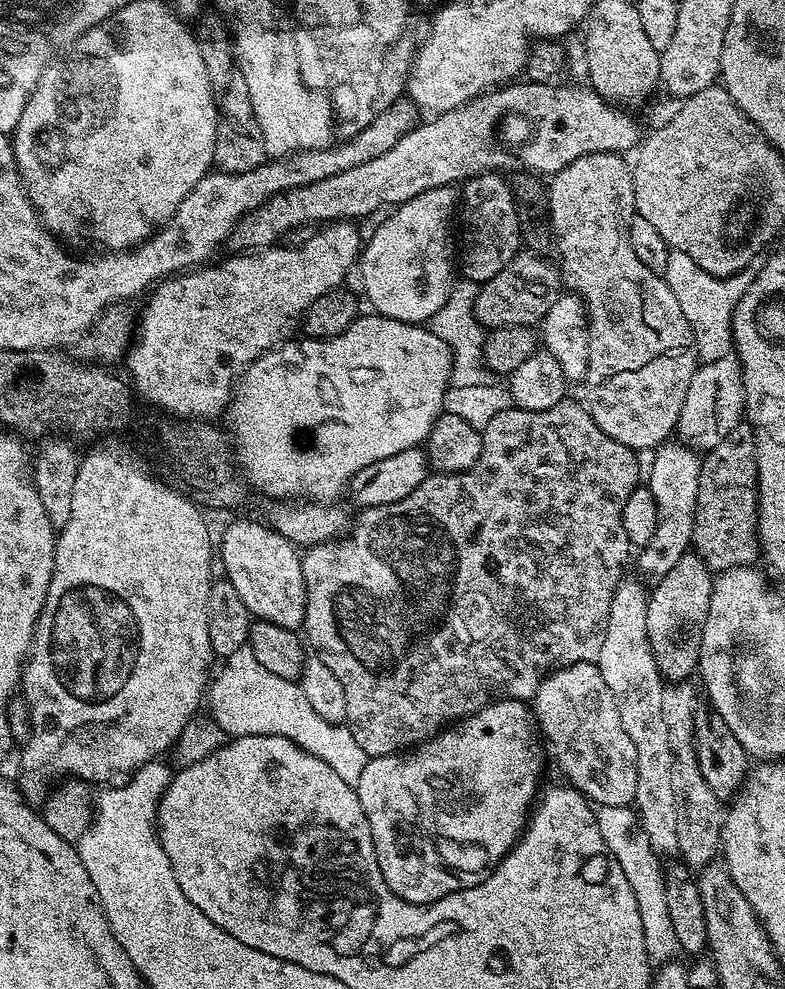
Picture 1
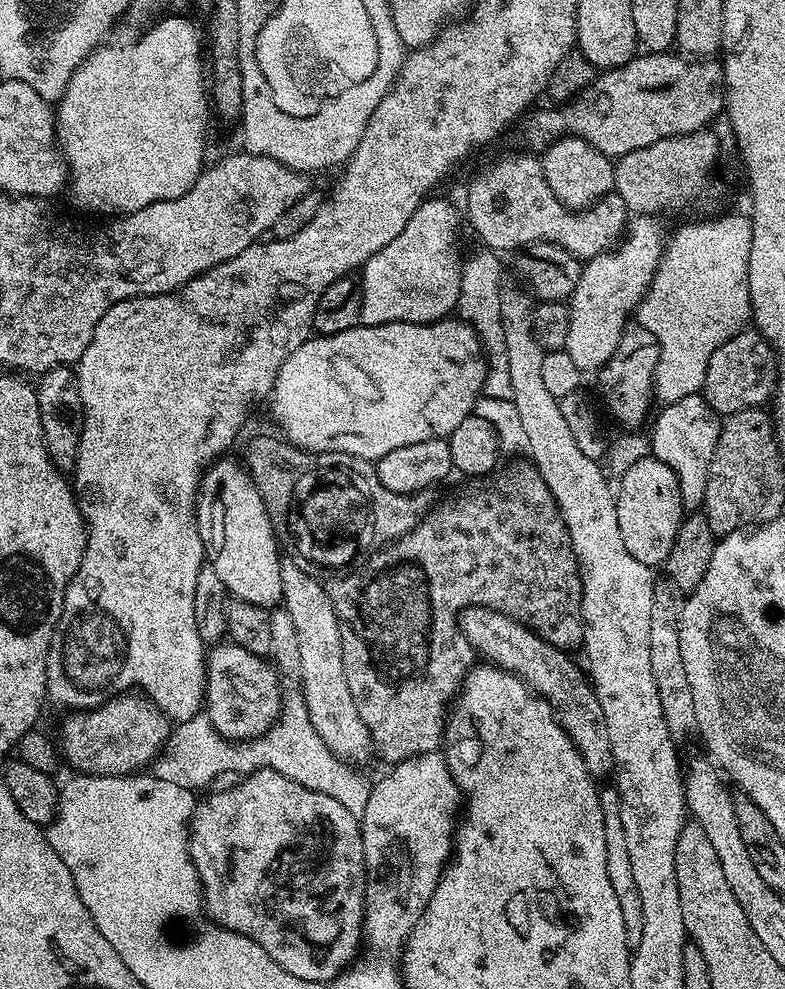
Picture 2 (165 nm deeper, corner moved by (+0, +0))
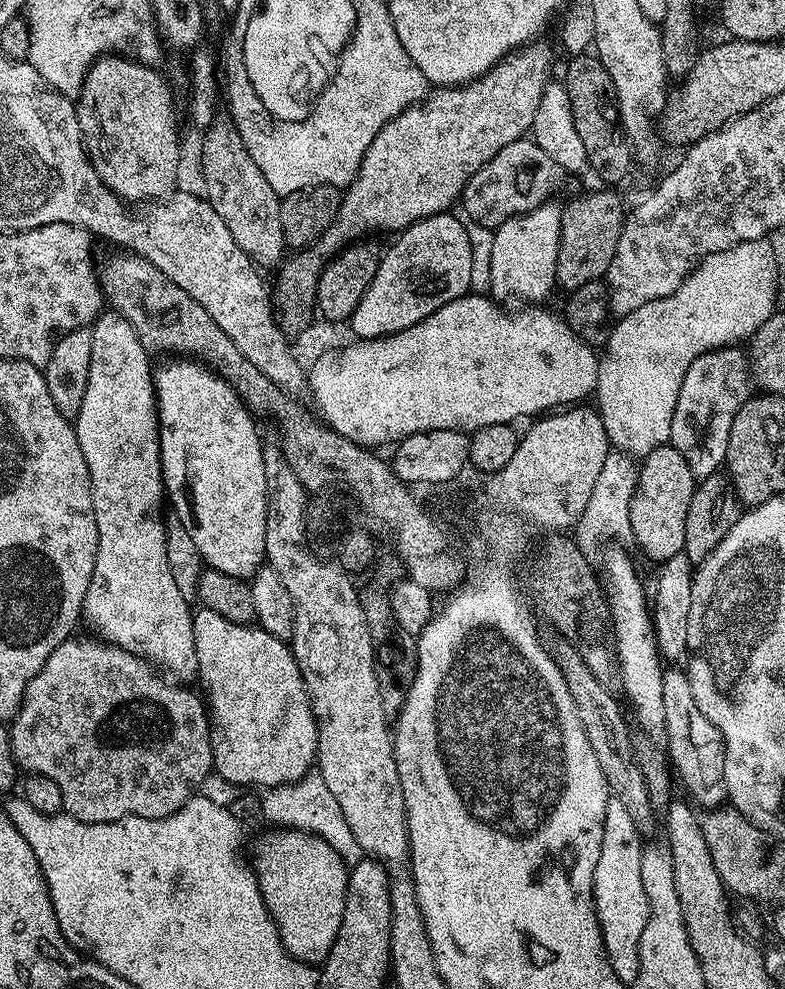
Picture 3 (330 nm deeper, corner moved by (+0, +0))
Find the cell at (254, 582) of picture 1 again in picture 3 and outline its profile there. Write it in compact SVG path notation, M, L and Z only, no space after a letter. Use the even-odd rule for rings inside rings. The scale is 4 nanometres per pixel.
M195 358L169 360L172 361L161 368L159 365L154 372L156 417L160 419L160 465L167 503L172 503L175 519L191 528L194 546L198 546L200 559L207 567L251 581L265 563L268 505L264 444L256 433L257 421L244 407L240 395L209 365Z

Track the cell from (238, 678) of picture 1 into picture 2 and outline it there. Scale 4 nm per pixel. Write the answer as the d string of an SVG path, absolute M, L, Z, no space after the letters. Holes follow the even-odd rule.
M299 691L283 697L280 716L269 731L251 741L243 741L244 752L248 752L248 773L258 769L270 768L286 774L294 782L306 786L315 792L330 794L330 798L338 798L342 806L346 806L349 817L359 818L366 810L366 798L370 787L355 772L351 763L335 756L318 738L314 726L310 722L310 714L304 705L304 697Z

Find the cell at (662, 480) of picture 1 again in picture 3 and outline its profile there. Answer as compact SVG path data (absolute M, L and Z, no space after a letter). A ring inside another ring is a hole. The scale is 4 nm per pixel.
M733 346L731 348L716 348L713 352L702 354L690 362L690 370L686 370L686 378L682 378L682 390L678 390L678 406L674 410L674 418L670 422L670 443L682 458L686 458L686 466L690 466L690 474L694 474L697 481L705 480L710 474L721 471L724 468L724 459L726 458L726 446L730 442L730 426L734 422L734 414L743 406L744 401L749 399L754 392L752 373L750 371L750 356L747 351L743 352L743 347Z

